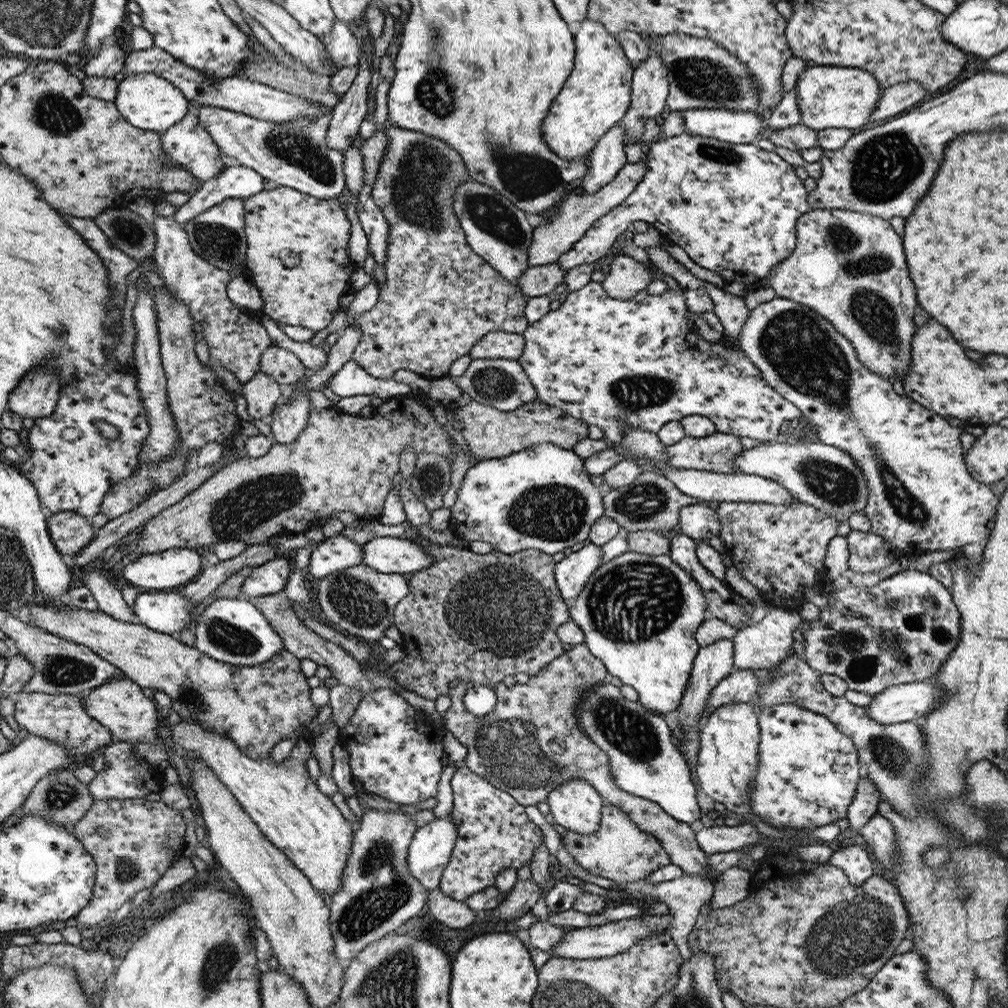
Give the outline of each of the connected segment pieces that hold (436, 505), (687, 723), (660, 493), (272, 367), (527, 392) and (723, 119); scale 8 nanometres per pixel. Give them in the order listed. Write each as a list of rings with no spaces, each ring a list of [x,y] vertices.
[[[424,451],[417,456],[411,489],[430,511],[442,508],[444,495],[450,488],[450,466],[444,455]]]
[[[726,638],[716,639],[716,642],[699,649],[697,658],[694,660],[687,692],[684,692],[684,696],[682,696],[682,700],[680,700],[679,708],[671,717],[673,725],[678,725],[678,727],[682,727],[682,729],[686,731],[686,738],[680,742],[680,747],[682,747],[681,752],[684,758],[686,758],[686,762],[688,762],[688,766],[692,768],[692,777],[695,785],[698,785],[698,782],[696,780],[696,770],[694,768],[698,766],[700,733],[702,732],[701,728],[704,725],[701,713],[704,711],[710,692],[721,682],[722,679],[729,676],[732,670],[736,669],[734,666],[733,653],[733,639]]]
[[[642,472],[634,482],[628,486],[608,489],[604,492],[604,515],[615,520],[621,528],[628,531],[658,531],[672,530],[679,522],[680,509],[682,507],[705,503],[713,510],[717,510],[718,502],[716,500],[700,500],[680,492],[676,485],[660,472]]]
[[[272,345],[264,351],[263,358],[260,359],[259,372],[274,378],[283,389],[288,384],[299,383],[300,378],[308,374],[306,365],[296,356],[296,353],[280,348],[278,345]]]
[[[475,358],[472,359],[468,369],[455,380],[468,399],[504,412],[516,410],[522,404],[538,398],[536,388],[532,386],[528,375],[517,360]]]
[[[691,108],[682,111],[686,133],[715,138],[730,144],[750,144],[766,122],[758,111],[726,108]]]

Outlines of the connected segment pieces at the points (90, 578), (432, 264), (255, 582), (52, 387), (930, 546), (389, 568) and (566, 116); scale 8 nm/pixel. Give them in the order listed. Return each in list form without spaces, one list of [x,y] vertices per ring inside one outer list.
[[[98,571],[88,572],[84,581],[86,588],[90,589],[92,596],[96,599],[98,609],[120,619],[121,621],[136,622],[136,614],[133,608],[125,604],[121,590],[117,585],[104,577]]]
[[[396,124],[383,130],[390,144],[370,196],[388,222],[386,280],[377,282],[379,300],[374,308],[356,316],[350,324],[362,332],[351,359],[365,371],[366,376],[374,379],[392,379],[394,373],[402,368],[427,379],[448,376],[452,363],[458,357],[468,355],[485,334],[504,331],[522,335],[531,325],[525,315],[528,298],[478,256],[465,240],[460,220],[452,209],[454,190],[470,181],[462,156],[444,140],[424,132],[404,130]]]
[[[277,556],[274,560],[254,567],[242,584],[241,597],[249,599],[282,593],[292,570],[293,567],[284,556]]]
[[[38,368],[26,376],[8,399],[7,408],[20,414],[22,418],[50,418],[59,404],[62,384],[56,370],[48,372]]]
[[[775,296],[770,302],[758,304],[754,310],[749,312],[748,319],[746,319],[746,323],[744,323],[744,327],[742,327],[742,331],[740,331],[737,338],[738,342],[740,342],[741,351],[760,369],[768,385],[774,388],[776,392],[779,392],[788,402],[796,405],[801,414],[808,418],[807,424],[816,428],[816,432],[818,432],[817,440],[820,443],[848,452],[854,458],[854,462],[858,464],[858,468],[862,470],[862,474],[864,474],[864,478],[868,482],[868,494],[870,495],[868,495],[868,503],[866,503],[864,511],[866,516],[870,518],[870,522],[872,522],[870,533],[882,536],[886,542],[890,542],[892,546],[896,546],[905,554],[913,553],[916,556],[924,552],[934,552],[935,550],[939,550],[939,552],[940,550],[954,550],[956,552],[955,550],[958,547],[957,556],[962,557],[964,555],[964,557],[968,557],[968,560],[966,560],[968,571],[978,567],[978,563],[982,559],[982,551],[984,551],[990,536],[988,521],[994,520],[1000,497],[990,489],[990,485],[978,482],[970,476],[965,465],[964,456],[962,456],[962,444],[960,441],[960,434],[963,433],[964,426],[952,426],[943,416],[924,408],[924,406],[908,396],[904,397],[897,394],[892,387],[892,380],[888,379],[886,375],[870,371],[866,365],[860,362],[858,355],[856,355],[856,349],[848,341],[848,337],[839,333],[838,329],[830,321],[826,320],[824,316],[792,300]]]
[[[390,535],[375,537],[362,546],[362,564],[383,573],[398,573],[409,577],[411,573],[432,566],[432,562],[434,562],[434,557],[426,553],[422,545],[406,537]]]
[[[584,19],[573,37],[574,68],[542,122],[542,137],[556,155],[566,159],[587,160],[594,145],[610,128],[619,124],[630,108],[635,66],[625,55],[616,36],[598,21]]]

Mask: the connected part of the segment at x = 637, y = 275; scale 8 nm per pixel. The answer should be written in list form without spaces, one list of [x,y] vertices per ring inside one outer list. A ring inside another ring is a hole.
[[[619,257],[614,258],[612,262],[612,272],[606,276],[601,283],[608,296],[616,300],[629,300],[640,290],[648,288],[648,285],[656,280],[655,275],[651,273],[652,263],[650,268],[643,262],[639,262],[633,258]]]

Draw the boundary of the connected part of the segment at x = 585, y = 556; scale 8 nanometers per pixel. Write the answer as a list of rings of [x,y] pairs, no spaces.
[[[580,545],[566,552],[562,561],[556,563],[554,578],[567,604],[582,592],[588,578],[602,564],[602,546]]]

